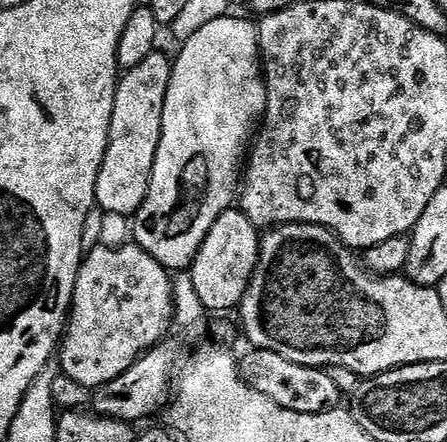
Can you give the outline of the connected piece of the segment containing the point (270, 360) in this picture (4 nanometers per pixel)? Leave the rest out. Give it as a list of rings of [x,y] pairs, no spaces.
[[[247,350],[246,356],[241,356],[238,372],[242,380],[256,393],[262,393],[268,397],[268,401],[274,401],[284,409],[292,413],[304,413],[305,415],[318,415],[321,411],[333,411],[339,406],[342,399],[342,391],[338,383],[333,379],[329,370],[321,367],[309,367],[308,365],[296,365],[296,361],[288,361],[288,357],[280,357],[280,353],[271,351]]]

